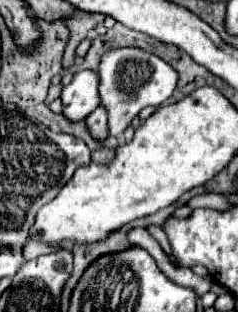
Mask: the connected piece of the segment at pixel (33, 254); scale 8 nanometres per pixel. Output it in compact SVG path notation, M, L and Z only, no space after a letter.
M29 241L23 246L23 256L25 260L31 260L41 255L49 254L60 250L61 246L47 246L37 241Z

